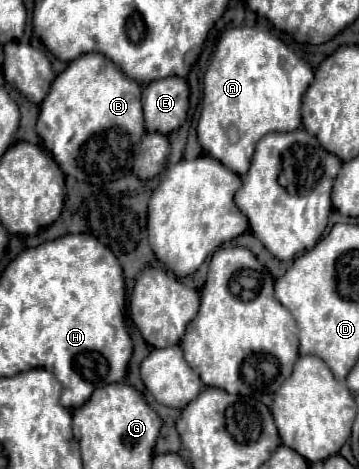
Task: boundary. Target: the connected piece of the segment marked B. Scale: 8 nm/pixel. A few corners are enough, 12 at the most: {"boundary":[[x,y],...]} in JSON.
{"boundary":[[97,52],[43,100],[37,134],[63,174],[131,172],[141,86]]}

